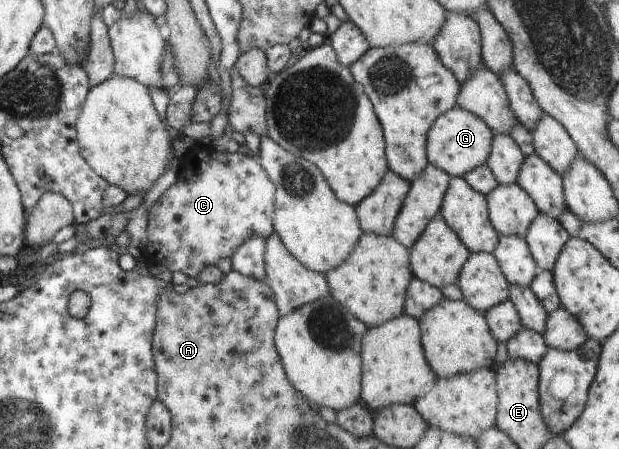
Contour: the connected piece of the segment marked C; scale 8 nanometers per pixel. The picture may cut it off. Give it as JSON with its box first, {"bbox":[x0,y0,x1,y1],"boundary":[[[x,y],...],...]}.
{"bbox":[143,143,277,278],"boundary":[[[195,143],[193,148],[183,156],[181,163],[177,182],[167,188],[150,208],[146,229],[148,240],[143,256],[149,265],[162,264],[172,272],[179,271],[187,277],[197,278],[197,274],[205,266],[216,266],[220,258],[230,258],[237,248],[253,235],[267,238],[274,232],[273,218],[277,188],[269,180],[257,158],[245,150],[230,154]]]}

